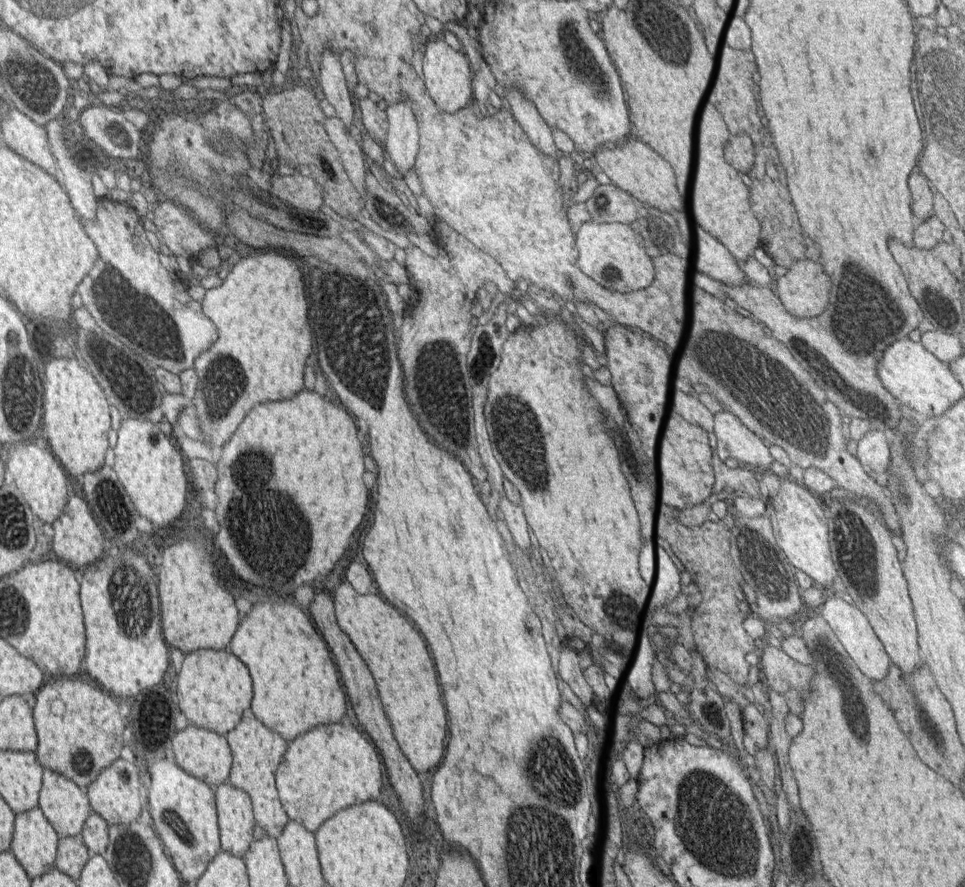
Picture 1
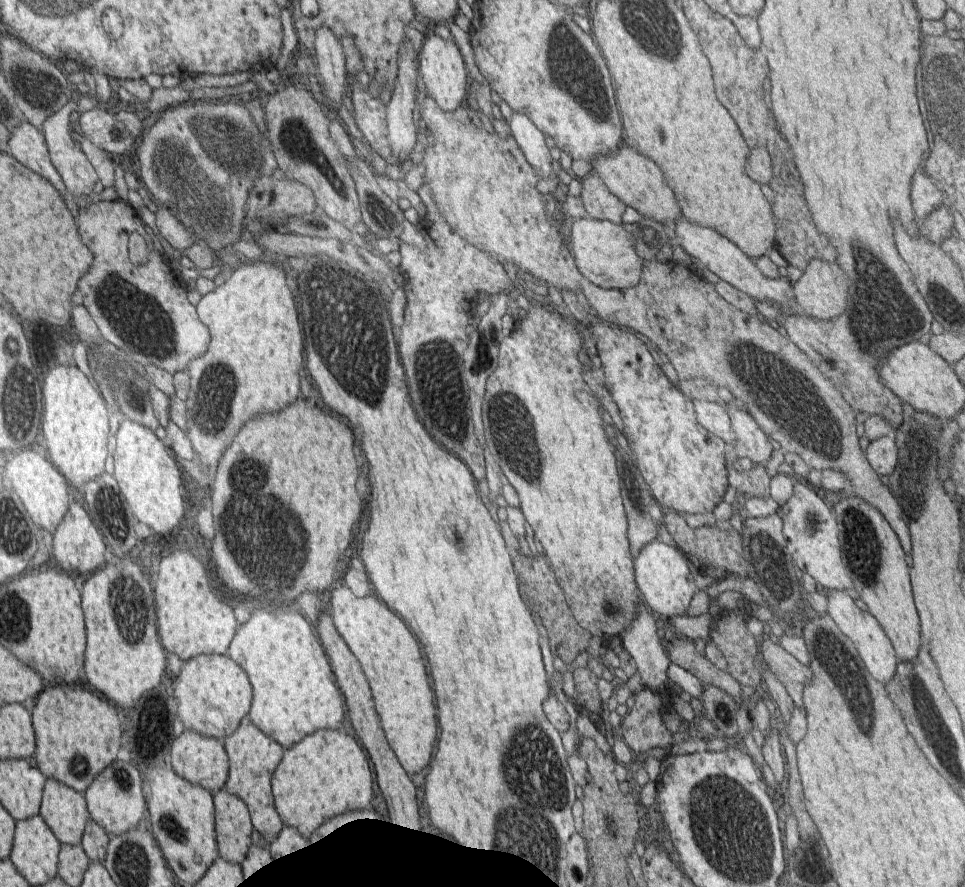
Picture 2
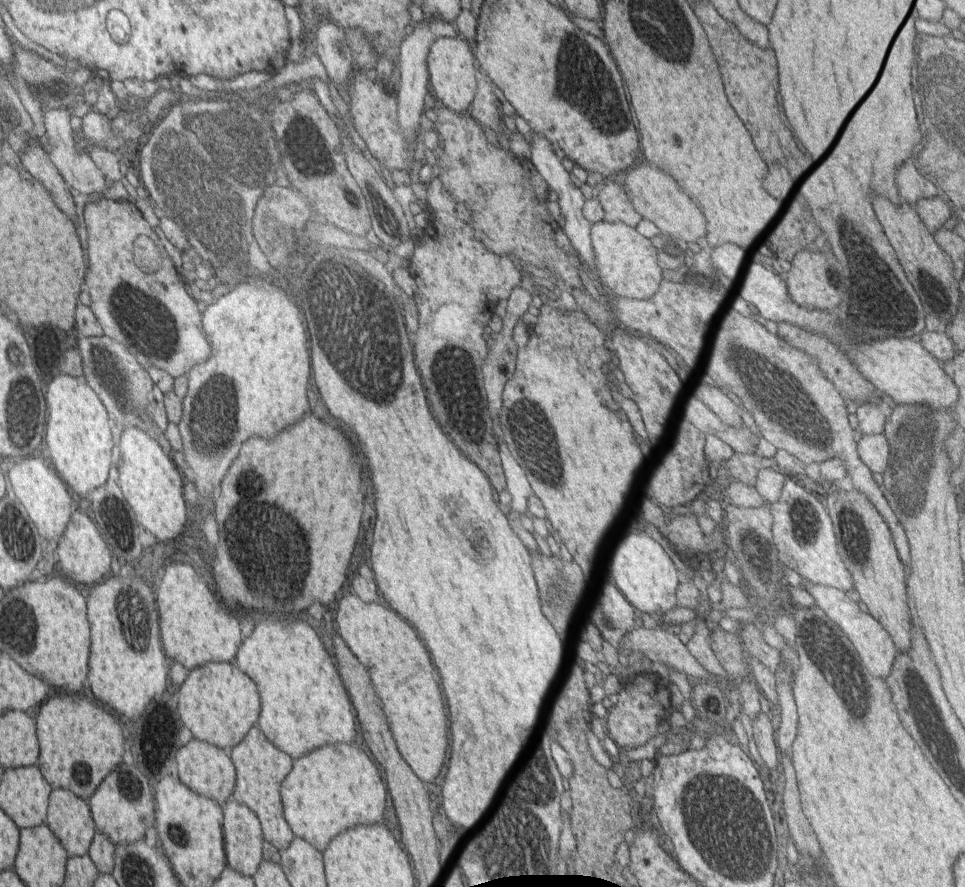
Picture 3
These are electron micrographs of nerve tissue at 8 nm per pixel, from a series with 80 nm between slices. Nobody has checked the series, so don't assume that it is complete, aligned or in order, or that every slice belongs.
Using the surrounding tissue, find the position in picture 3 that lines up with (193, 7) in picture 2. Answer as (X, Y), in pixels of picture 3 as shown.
(195, 8)

